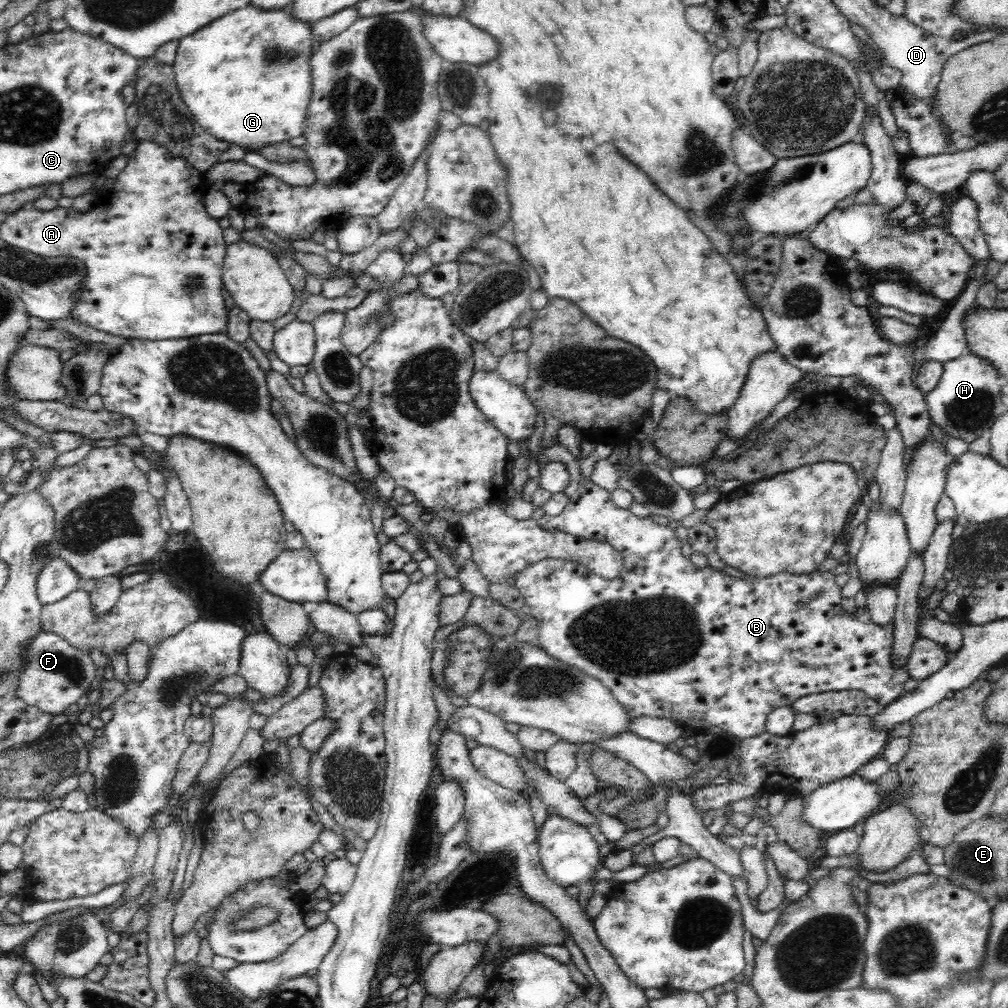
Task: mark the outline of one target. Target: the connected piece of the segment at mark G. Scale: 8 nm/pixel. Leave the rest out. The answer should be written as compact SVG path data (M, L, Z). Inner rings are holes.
M250 4L224 14L204 28L180 38L172 70L182 101L204 130L243 149L258 150L264 144L288 143L290 138L296 138L304 132L304 112L312 94L312 50L310 24L296 21L287 8L270 11Z

